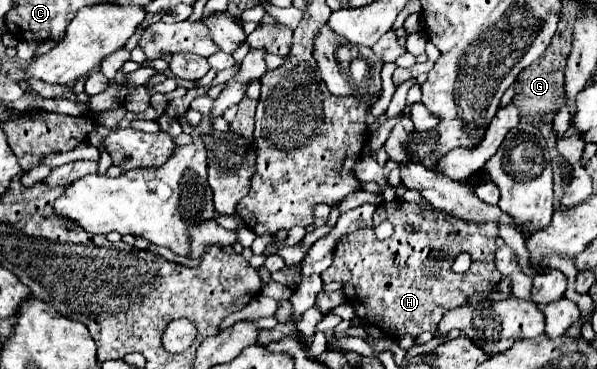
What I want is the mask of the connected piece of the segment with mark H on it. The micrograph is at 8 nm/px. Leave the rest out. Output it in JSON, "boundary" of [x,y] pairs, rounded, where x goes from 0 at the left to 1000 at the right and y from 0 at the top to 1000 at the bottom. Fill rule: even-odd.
{"boundary":[[[672,539],[631,556],[625,604],[645,593],[662,610],[662,631],[652,648],[631,653],[621,621],[585,631],[561,664],[554,724],[538,740],[541,767],[568,762],[581,816],[595,832],[598,859],[642,892],[645,908],[702,913],[709,897],[729,902],[739,859],[752,837],[779,827],[796,794],[826,794],[829,772],[839,762],[839,740],[829,724],[832,610],[826,599],[776,599],[735,572],[709,588],[698,550],[678,550]],[[682,604],[695,610],[692,631],[678,626]],[[772,680],[792,696],[789,729],[779,745],[755,734],[755,718]]]}

